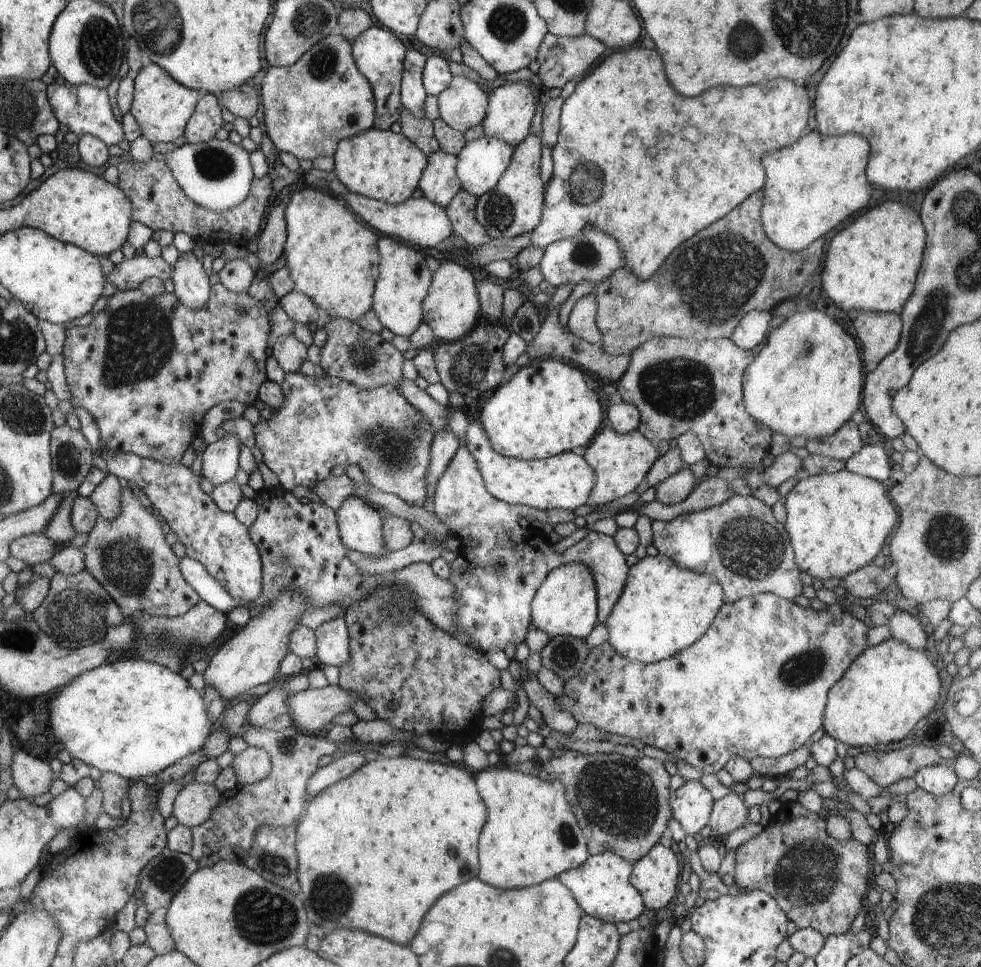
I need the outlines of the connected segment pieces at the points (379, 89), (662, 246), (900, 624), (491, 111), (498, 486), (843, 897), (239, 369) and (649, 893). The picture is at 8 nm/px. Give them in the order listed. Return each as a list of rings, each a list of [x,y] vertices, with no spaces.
[[[373,26],[361,32],[356,39],[352,41],[353,57],[358,60],[358,68],[362,68],[363,76],[370,76],[370,84],[373,87],[373,96],[376,100],[376,123],[374,128],[385,131],[400,118],[400,112],[403,108],[401,101],[401,80],[404,68],[404,57],[406,48],[396,38],[390,29]]]
[[[635,45],[634,48],[614,50],[598,66],[584,76],[577,83],[574,92],[565,99],[559,116],[559,137],[558,142],[552,147],[552,158],[554,161],[553,172],[546,185],[544,216],[540,226],[533,231],[527,232],[514,238],[490,239],[488,244],[472,247],[470,252],[472,258],[478,260],[478,266],[491,263],[492,261],[511,261],[526,247],[532,245],[545,249],[550,243],[557,240],[577,235],[583,228],[596,227],[598,230],[611,234],[620,245],[627,266],[639,279],[646,280],[660,270],[664,260],[670,256],[670,252],[686,242],[690,236],[700,232],[702,228],[710,226],[712,222],[720,220],[726,216],[732,208],[736,208],[740,202],[744,203],[753,192],[760,191],[765,186],[766,174],[762,168],[762,156],[766,152],[772,152],[776,148],[784,148],[788,144],[794,144],[808,132],[808,120],[810,116],[810,96],[804,90],[804,86],[796,86],[792,80],[772,80],[766,84],[756,84],[756,86],[744,86],[744,88],[732,88],[732,86],[718,86],[710,88],[710,92],[704,92],[702,96],[696,98],[686,98],[678,94],[672,84],[666,78],[662,58],[656,50],[646,50],[646,47]]]
[[[898,610],[888,621],[892,637],[899,641],[904,641],[914,649],[927,648],[928,636],[922,627],[920,620],[907,611]]]
[[[528,81],[507,82],[495,88],[482,121],[484,134],[505,140],[515,148],[529,136],[536,104],[536,94]]]
[[[470,421],[463,440],[475,456],[484,476],[484,484],[494,498],[510,504],[540,508],[540,510],[552,510],[552,508],[576,510],[578,506],[590,502],[597,475],[585,458],[572,451],[533,461],[505,457],[494,452],[482,427],[478,422]]]
[[[797,800],[781,803],[777,813],[766,819],[760,834],[735,848],[733,877],[739,887],[748,891],[764,891],[773,896],[797,929],[810,927],[827,937],[851,930],[852,920],[862,910],[872,866],[867,846],[862,846],[854,837],[848,840],[835,839],[826,832],[824,826],[826,824],[820,814],[814,814]]]
[[[271,274],[267,275],[262,281],[258,281],[257,279],[254,279],[252,281],[252,284],[246,289],[243,290],[242,292],[235,293],[232,292],[230,289],[227,289],[225,285],[222,283],[216,283],[211,286],[210,289],[210,294],[209,294],[209,299],[206,301],[206,304],[202,306],[202,308],[199,309],[191,309],[190,307],[187,307],[186,304],[182,303],[180,300],[178,300],[178,297],[174,293],[167,293],[165,292],[164,294],[161,294],[160,296],[155,296],[155,297],[147,297],[145,293],[140,292],[140,289],[126,289],[126,290],[116,290],[115,294],[113,294],[110,297],[110,300],[105,307],[103,311],[98,313],[95,318],[92,320],[92,322],[85,327],[81,326],[75,326],[70,323],[66,328],[65,328],[65,346],[63,348],[63,365],[64,365],[64,372],[65,372],[65,377],[68,383],[68,386],[70,387],[71,390],[71,395],[72,398],[70,400],[71,404],[74,407],[81,406],[84,408],[84,410],[88,410],[88,412],[92,415],[92,418],[94,419],[94,422],[97,423],[98,430],[99,430],[99,436],[100,439],[103,440],[103,444],[100,447],[100,452],[99,454],[106,453],[107,456],[110,453],[132,453],[135,454],[136,456],[141,456],[142,458],[145,459],[152,459],[158,462],[161,462],[162,464],[165,465],[178,465],[180,464],[180,460],[182,456],[184,456],[184,452],[190,448],[192,445],[192,439],[201,432],[201,425],[202,425],[202,420],[204,420],[204,414],[212,408],[212,406],[216,406],[218,402],[224,402],[224,400],[238,400],[238,402],[242,402],[242,404],[250,405],[251,403],[258,403],[258,398],[257,398],[257,392],[259,389],[259,386],[267,379],[266,376],[266,365],[265,362],[268,360],[266,357],[266,348],[268,348],[268,343],[272,342],[269,338],[269,312],[273,309],[276,308],[279,305],[279,298],[274,294],[274,290],[271,287],[271,284],[268,282],[268,277]]]
[[[657,844],[648,855],[637,860],[630,875],[630,884],[642,894],[644,906],[660,910],[676,896],[680,864],[670,847]]]

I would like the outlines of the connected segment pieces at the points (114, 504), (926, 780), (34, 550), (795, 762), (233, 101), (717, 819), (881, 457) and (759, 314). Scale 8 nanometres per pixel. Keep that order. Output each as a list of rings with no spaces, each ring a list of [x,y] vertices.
[[[116,475],[106,476],[97,485],[90,498],[97,506],[100,517],[111,521],[119,515],[121,492],[125,485]]]
[[[932,765],[921,768],[913,776],[916,784],[926,792],[933,793],[937,797],[948,794],[958,784],[959,778],[952,767],[944,765]]]
[[[43,532],[22,536],[13,542],[13,556],[21,559],[22,562],[32,566],[48,562],[58,550],[57,542],[54,542]]]
[[[807,745],[776,758],[757,757],[752,759],[750,764],[754,769],[755,775],[759,775],[764,779],[776,778],[784,776],[792,772],[792,770],[796,770],[799,766],[804,765],[810,758],[810,755],[810,746]]]
[[[252,83],[241,84],[237,89],[220,93],[217,97],[221,108],[245,119],[252,118],[260,106],[259,94]]]
[[[730,792],[714,804],[713,816],[710,819],[710,830],[715,836],[729,835],[733,830],[748,822],[749,807],[743,802],[741,794]]]
[[[882,441],[867,444],[845,461],[845,468],[874,480],[889,482],[892,460],[884,448]]]
[[[750,311],[744,319],[738,323],[731,339],[743,349],[752,349],[762,343],[769,332],[770,320],[773,316],[768,311]]]

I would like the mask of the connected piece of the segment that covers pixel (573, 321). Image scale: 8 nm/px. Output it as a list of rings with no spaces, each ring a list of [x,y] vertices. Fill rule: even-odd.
[[[594,290],[576,301],[567,327],[569,332],[579,339],[593,345],[600,344],[602,333],[597,327],[597,294]]]

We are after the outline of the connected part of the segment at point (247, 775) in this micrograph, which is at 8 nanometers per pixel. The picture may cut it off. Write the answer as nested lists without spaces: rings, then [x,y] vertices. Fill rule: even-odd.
[[[248,745],[241,754],[234,756],[231,764],[236,771],[237,782],[247,785],[264,780],[273,769],[273,762],[267,750]]]

